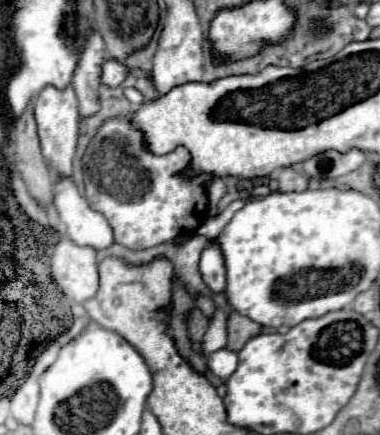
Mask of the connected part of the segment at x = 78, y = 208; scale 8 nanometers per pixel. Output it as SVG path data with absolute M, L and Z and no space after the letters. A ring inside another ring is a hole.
M59 179L55 183L53 205L59 213L61 223L67 229L67 235L83 247L103 249L113 245L113 229L107 219L93 211L87 201L79 195L71 179Z

